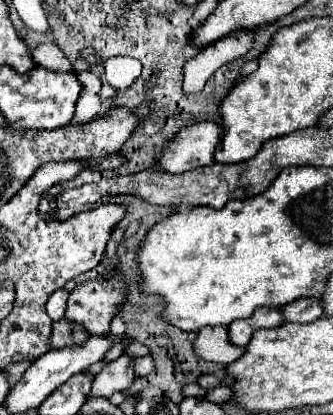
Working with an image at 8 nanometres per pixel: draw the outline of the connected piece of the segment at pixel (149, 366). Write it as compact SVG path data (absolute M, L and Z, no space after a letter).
M143 356L143 358L135 358L133 360L133 368L137 376L147 376L153 370L153 360L151 356Z

